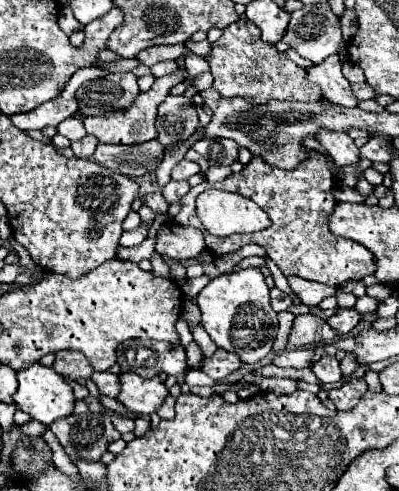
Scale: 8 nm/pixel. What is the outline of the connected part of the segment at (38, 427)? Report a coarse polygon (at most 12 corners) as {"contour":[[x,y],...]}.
{"contour":[[36,420],[20,426],[29,436],[40,437],[47,427]]}

